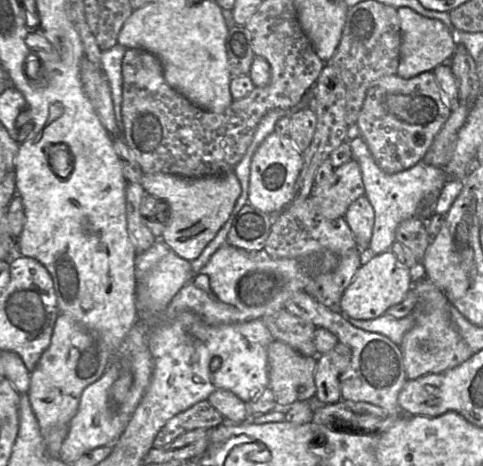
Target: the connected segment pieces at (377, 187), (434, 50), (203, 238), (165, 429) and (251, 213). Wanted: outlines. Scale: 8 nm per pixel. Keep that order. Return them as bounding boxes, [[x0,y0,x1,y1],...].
[[347,122,455,265],[397,7,456,78],[140,170,241,262],[153,400,224,448],[227,203,271,251]]

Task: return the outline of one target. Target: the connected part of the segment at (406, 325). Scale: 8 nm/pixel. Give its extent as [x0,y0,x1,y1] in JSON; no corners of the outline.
[342,311,415,345]

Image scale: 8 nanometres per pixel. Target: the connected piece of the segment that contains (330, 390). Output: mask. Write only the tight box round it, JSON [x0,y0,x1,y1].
[314,342,352,404]

